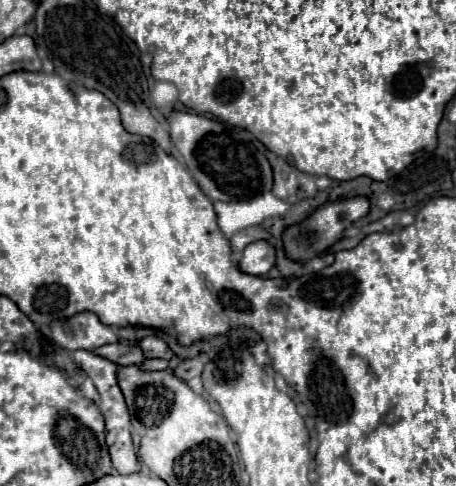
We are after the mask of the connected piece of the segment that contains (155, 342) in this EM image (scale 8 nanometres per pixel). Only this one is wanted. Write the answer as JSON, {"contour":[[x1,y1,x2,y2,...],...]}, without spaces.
{"contour":[[157,336,143,338,139,342,139,348,143,350,145,358,165,358,165,360,169,360,173,356,173,352,169,350,169,346,161,338,157,338]]}

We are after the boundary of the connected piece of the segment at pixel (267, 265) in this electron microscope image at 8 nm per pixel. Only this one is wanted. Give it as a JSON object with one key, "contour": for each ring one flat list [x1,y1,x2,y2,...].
{"contour":[[257,240,245,246,243,256,241,256,241,270,247,274,263,276,267,274,275,264,275,246,267,240]]}

